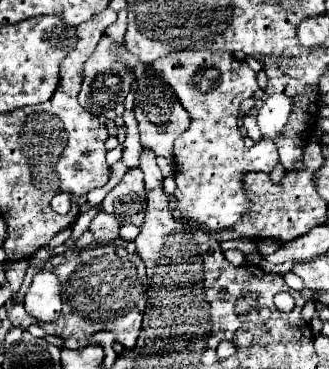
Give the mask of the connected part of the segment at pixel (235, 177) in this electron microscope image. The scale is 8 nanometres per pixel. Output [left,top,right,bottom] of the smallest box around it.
[153,52,279,232]

